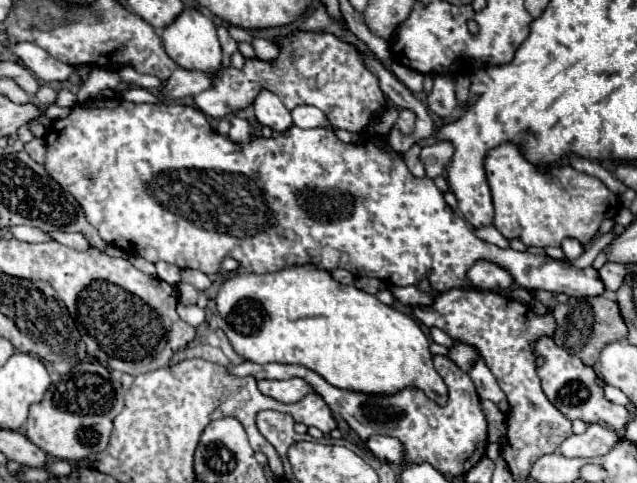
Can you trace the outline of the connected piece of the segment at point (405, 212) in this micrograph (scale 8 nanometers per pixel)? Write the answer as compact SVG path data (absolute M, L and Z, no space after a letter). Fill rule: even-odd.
M92 99L86 103L76 103L70 111L68 117L56 119L50 123L46 131L46 159L44 159L44 169L48 175L64 189L68 191L84 209L86 219L96 227L100 237L114 247L120 247L128 253L140 255L152 263L156 261L168 261L178 265L180 269L192 267L200 269L206 275L212 275L220 271L220 261L224 257L236 259L246 271L252 273L272 273L278 269L284 269L288 265L304 265L304 263L314 263L320 269L348 269L356 277L376 277L380 281L386 281L394 287L406 287L406 285L418 285L424 277L430 279L430 287L438 293L454 289L454 287L464 287L466 283L466 273L468 269L484 259L492 261L498 267L506 269L514 283L518 283L524 289L544 289L550 293L566 293L568 297L596 297L604 293L602 281L598 279L598 271L592 267L586 269L576 269L572 267L570 261L566 259L552 259L546 255L534 255L528 251L514 251L514 249L502 249L494 243L486 243L474 235L470 225L450 209L450 205L444 201L444 195L438 191L432 179L428 177L414 177L410 169L406 167L404 159L396 151L386 151L386 147L378 147L374 141L362 141L362 143L342 143L332 131L326 129L300 129L300 127L290 127L284 133L278 133L276 137L260 137L250 143L236 145L236 149L230 151L230 139L218 135L206 115L198 111L196 107L186 107L186 105L136 105L124 99Z

